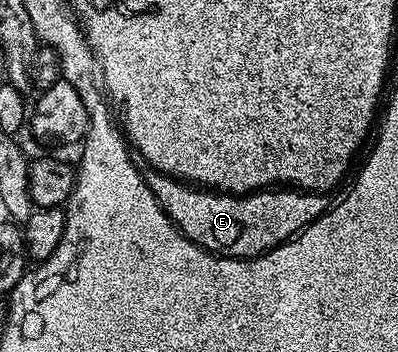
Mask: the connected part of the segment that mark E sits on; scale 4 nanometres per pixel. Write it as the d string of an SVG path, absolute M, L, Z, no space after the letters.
M140 157L134 158L133 164L135 169L141 172L147 189L151 189L151 193L155 193L155 201L159 201L163 213L167 213L169 220L191 242L199 244L204 251L211 251L218 257L254 259L257 255L263 255L272 247L278 247L280 243L292 239L306 225L314 223L320 215L325 214L331 206L330 200L325 200L328 198L323 197L320 191L303 191L284 185L276 185L251 191L248 194L230 194L227 191L217 191L179 181L175 177L165 175L162 171L155 170L146 159Z

